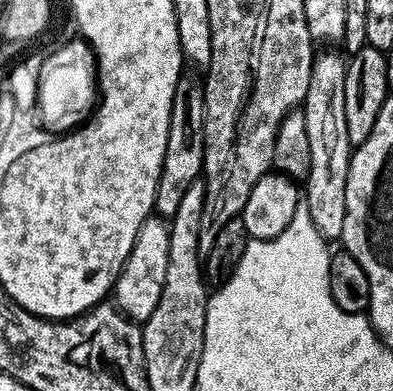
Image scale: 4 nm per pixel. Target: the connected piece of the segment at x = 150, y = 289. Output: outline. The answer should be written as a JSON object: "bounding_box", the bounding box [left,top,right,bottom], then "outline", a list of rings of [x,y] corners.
{"bounding_box":[111,217,171,325],"outline":[[[150,217],[143,221],[143,225],[139,225],[135,245],[111,292],[115,306],[126,319],[143,325],[151,317],[151,313],[155,313],[155,305],[159,305],[159,297],[163,297],[163,281],[167,281],[167,252],[170,249],[171,237],[166,220]]]}

